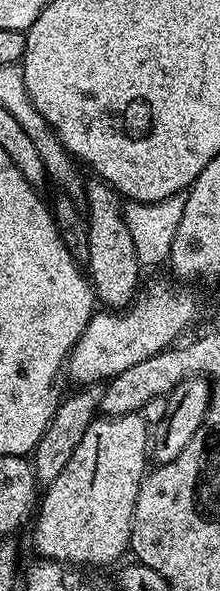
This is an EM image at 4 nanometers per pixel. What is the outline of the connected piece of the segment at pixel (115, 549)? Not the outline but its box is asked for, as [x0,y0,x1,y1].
[32,411,151,567]

